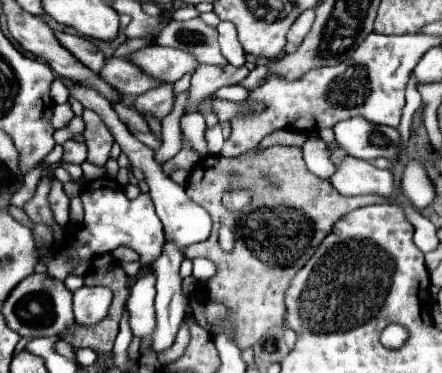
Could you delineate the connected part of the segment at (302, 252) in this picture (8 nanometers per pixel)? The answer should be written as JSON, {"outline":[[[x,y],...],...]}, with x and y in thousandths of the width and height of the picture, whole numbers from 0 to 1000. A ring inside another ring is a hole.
{"outline":[[[631,389],[593,405],[575,397],[545,421],[459,421],[432,458],[428,528],[473,566],[482,614],[468,646],[419,662],[414,684],[423,694],[468,689],[491,710],[491,737],[455,759],[455,769],[518,828],[541,936],[577,925],[604,882],[645,866],[645,775],[667,732],[708,689],[762,587],[826,550],[876,544],[871,528],[781,528],[762,517],[744,485],[690,453],[676,394]],[[520,504],[575,515],[568,547],[545,571],[518,571],[500,544],[505,512]],[[500,603],[514,603],[536,635],[523,678],[495,662],[491,619]]]}

